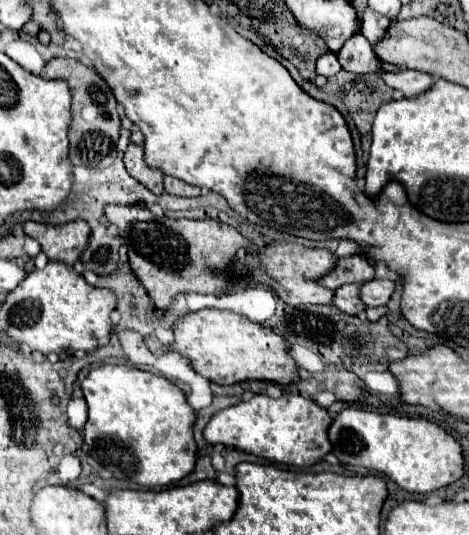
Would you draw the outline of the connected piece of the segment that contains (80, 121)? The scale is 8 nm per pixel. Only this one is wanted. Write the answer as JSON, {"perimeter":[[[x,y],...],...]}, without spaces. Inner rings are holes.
{"perimeter":[[[50,59],[40,77],[44,79],[64,79],[70,85],[72,93],[72,121],[68,127],[68,139],[70,139],[70,163],[72,165],[84,165],[90,169],[106,169],[116,159],[116,143],[118,143],[118,131],[120,131],[120,117],[116,111],[116,99],[106,85],[106,81],[90,67],[76,59]],[[94,107],[94,115],[86,115],[86,109]]]}

